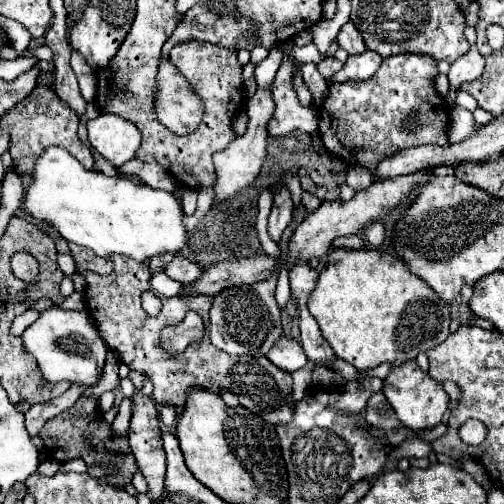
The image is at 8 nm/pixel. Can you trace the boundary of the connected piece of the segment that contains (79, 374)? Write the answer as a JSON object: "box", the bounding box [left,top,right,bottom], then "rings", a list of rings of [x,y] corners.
{"box":[22,305,108,387],"rings":[[[54,305],[42,311],[38,321],[22,333],[22,339],[24,347],[36,357],[44,381],[68,381],[86,387],[100,381],[108,347],[86,311],[64,311]]]}

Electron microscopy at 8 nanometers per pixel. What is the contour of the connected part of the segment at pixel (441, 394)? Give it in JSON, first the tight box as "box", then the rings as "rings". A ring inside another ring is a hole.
{"box":[382,361,448,431],"rings":[[[408,361],[402,365],[394,365],[388,373],[388,377],[384,379],[384,387],[382,393],[386,395],[386,399],[390,401],[390,405],[394,407],[398,419],[412,431],[424,431],[424,429],[432,429],[434,425],[438,425],[442,421],[444,411],[448,409],[448,393],[444,391],[442,383],[432,379],[428,373],[424,373],[416,361]]]}

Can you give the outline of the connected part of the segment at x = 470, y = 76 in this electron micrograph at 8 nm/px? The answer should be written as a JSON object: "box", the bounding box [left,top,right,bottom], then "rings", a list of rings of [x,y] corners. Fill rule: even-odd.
{"box":[448,45,484,87],"rings":[[[476,45],[470,47],[468,53],[464,53],[458,61],[452,63],[450,71],[448,71],[448,79],[450,79],[450,87],[458,87],[466,81],[474,81],[484,69],[484,57],[478,53]]]}

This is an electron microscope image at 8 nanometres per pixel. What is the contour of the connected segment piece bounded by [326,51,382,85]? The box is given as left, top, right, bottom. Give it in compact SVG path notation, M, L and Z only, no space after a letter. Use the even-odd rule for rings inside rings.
M364 51L360 55L350 55L344 67L326 79L326 83L344 83L348 79L368 79L372 77L382 63L382 57L376 51Z

